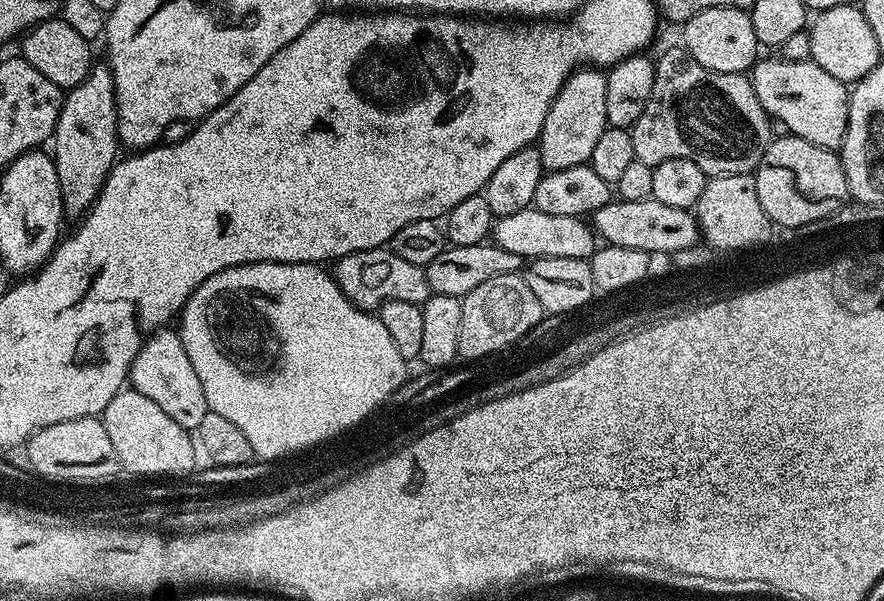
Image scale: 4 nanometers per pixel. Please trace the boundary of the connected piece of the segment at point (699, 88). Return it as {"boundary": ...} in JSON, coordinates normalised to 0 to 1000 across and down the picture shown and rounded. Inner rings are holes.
{"boundary":[[[766,77],[766,80],[756,80],[745,95],[741,95],[740,105],[742,115],[740,116],[740,150],[735,150],[735,163],[731,170],[731,183],[726,183],[726,196],[722,196],[722,203],[713,215],[715,221],[715,235],[717,236],[717,256],[719,265],[731,270],[735,275],[744,275],[753,270],[758,263],[776,263],[781,270],[785,270],[785,276],[790,276],[795,283],[796,291],[804,296],[808,293],[816,293],[817,290],[839,290],[845,286],[847,290],[854,288],[855,278],[860,273],[862,256],[873,238],[876,231],[874,201],[871,198],[869,186],[862,176],[862,170],[857,170],[857,156],[853,156],[853,143],[850,131],[840,120],[831,120],[830,123],[817,123],[812,116],[799,116],[799,110],[794,110],[794,103],[790,103],[782,90],[778,88],[777,80]]]}

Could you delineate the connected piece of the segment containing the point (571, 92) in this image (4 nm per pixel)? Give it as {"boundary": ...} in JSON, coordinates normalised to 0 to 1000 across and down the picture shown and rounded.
{"boundary":[[[657,110],[644,126],[636,150],[627,163],[611,218],[609,245],[617,281],[621,286],[638,283],[669,268],[672,243],[688,211],[686,196],[687,125],[678,111]]]}

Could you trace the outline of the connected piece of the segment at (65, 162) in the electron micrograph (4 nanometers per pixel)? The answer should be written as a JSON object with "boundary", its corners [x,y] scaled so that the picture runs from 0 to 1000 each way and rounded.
{"boundary":[[[109,110],[88,143],[76,148],[57,240],[57,258],[66,283],[66,309],[70,309],[74,361],[94,361],[104,344],[124,283],[131,275],[131,246],[136,245],[129,130],[121,110]]]}

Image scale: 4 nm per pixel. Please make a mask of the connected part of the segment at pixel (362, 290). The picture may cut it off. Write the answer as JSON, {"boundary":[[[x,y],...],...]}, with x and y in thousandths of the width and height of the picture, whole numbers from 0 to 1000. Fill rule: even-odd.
{"boundary":[[[439,409],[385,428],[379,434],[378,458],[387,489],[391,489],[396,502],[413,516],[429,514],[438,499],[468,502],[477,509],[485,493],[490,491],[486,469],[482,466],[480,441],[459,436],[459,429],[450,429],[450,423],[446,423]]]}

